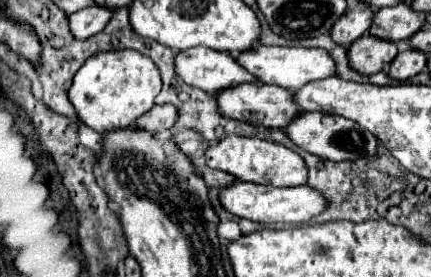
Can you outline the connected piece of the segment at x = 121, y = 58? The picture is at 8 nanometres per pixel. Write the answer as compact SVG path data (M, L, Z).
M122 49L104 51L86 59L74 75L68 97L78 113L78 119L94 131L104 133L106 129L130 127L140 115L152 109L160 89L162 77L156 63L134 49Z

